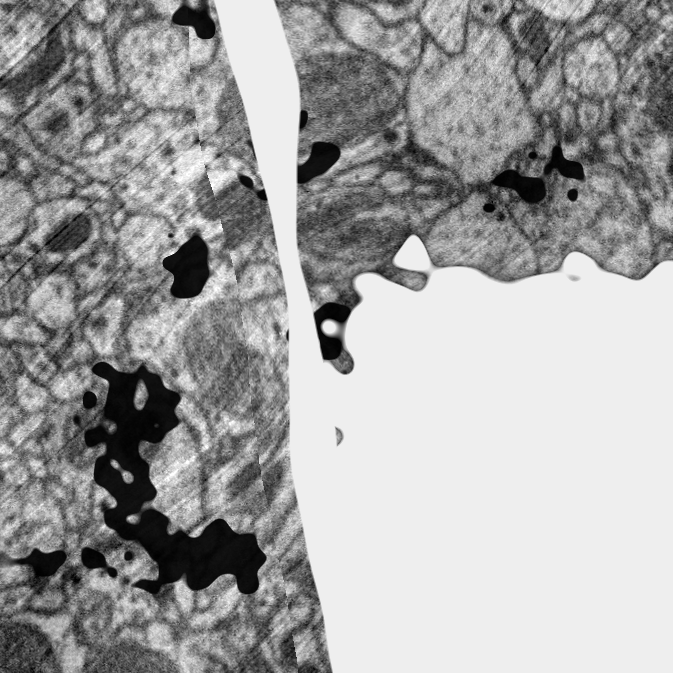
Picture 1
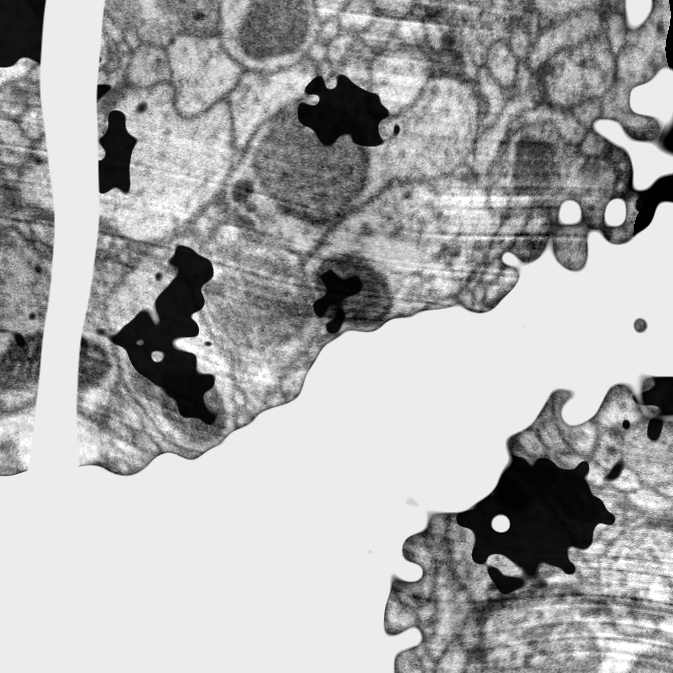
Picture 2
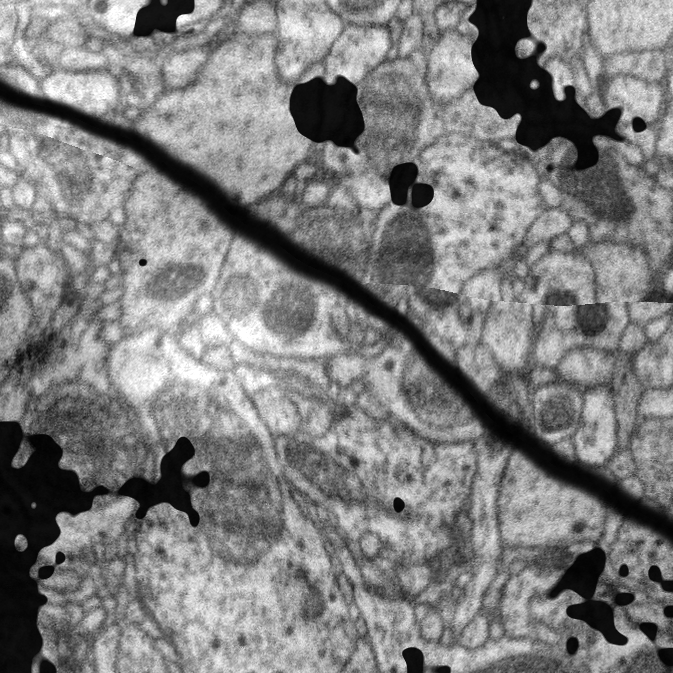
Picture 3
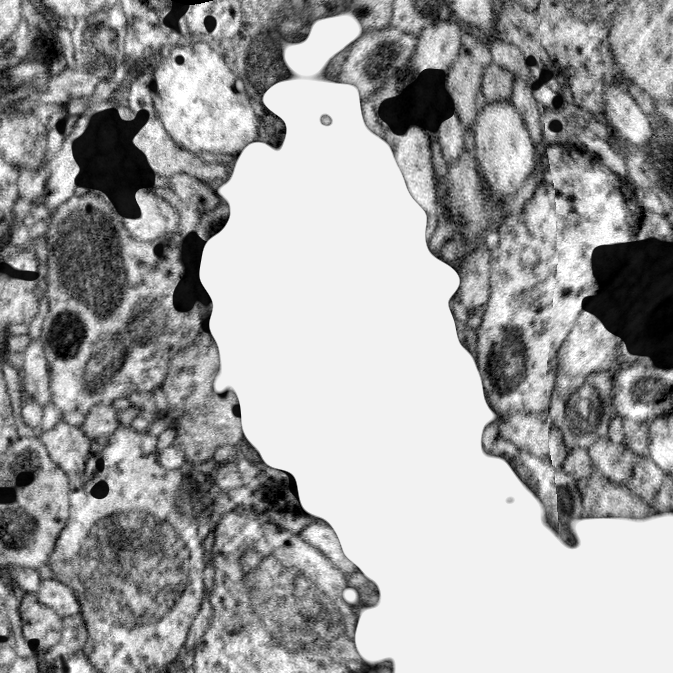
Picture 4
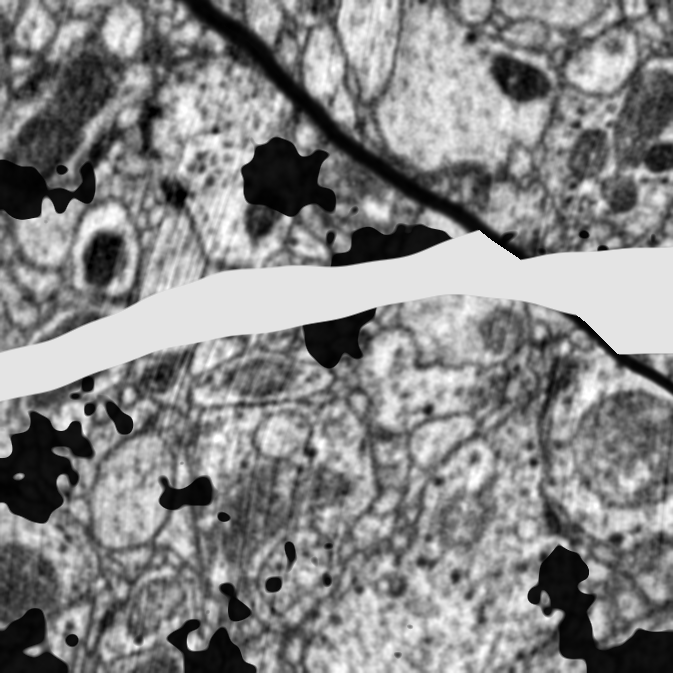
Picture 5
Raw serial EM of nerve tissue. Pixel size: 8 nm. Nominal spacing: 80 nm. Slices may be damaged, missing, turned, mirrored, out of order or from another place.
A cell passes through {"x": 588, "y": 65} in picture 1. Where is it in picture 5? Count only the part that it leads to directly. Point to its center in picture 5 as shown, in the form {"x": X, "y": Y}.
{"x": 600, "y": 70}

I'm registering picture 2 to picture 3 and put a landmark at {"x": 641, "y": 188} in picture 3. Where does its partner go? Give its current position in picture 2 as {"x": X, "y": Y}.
{"x": 585, "y": 170}

